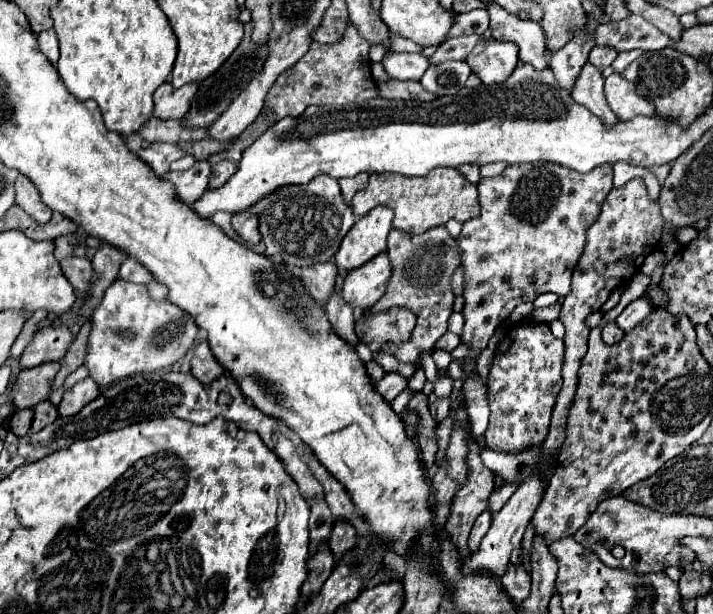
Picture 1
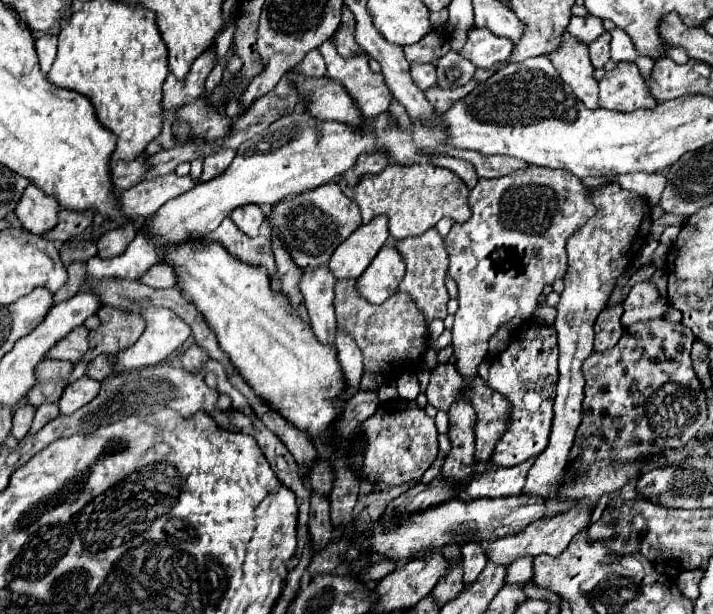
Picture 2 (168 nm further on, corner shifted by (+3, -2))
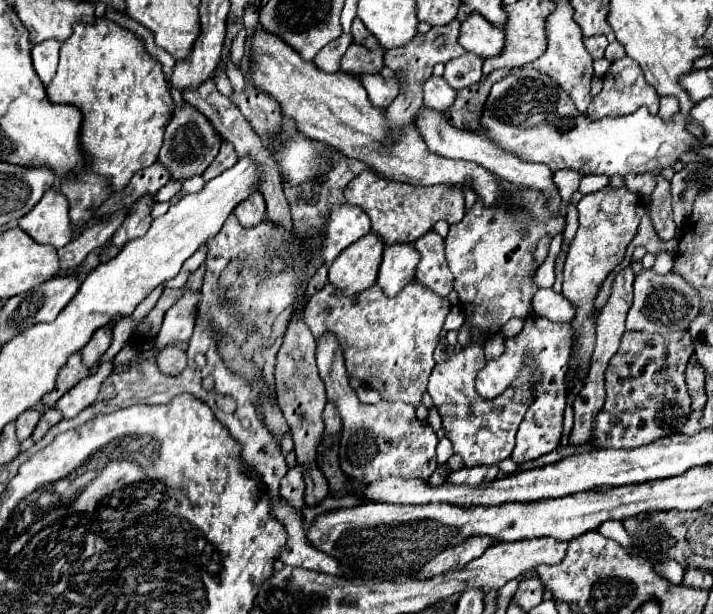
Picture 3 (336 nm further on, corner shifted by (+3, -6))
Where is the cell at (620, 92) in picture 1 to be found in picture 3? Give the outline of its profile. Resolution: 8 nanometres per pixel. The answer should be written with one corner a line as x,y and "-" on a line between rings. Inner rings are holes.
623,57
609,67
607,75
603,77
603,89
593,97
593,101
587,109
587,115
591,119
601,119
607,115
627,115
627,113
637,111
643,105
647,105
649,111
653,115
657,115
659,95
657,95
657,91
653,91
653,87
649,87
649,83
645,83
645,77
641,75
641,67
637,67
637,63
633,59

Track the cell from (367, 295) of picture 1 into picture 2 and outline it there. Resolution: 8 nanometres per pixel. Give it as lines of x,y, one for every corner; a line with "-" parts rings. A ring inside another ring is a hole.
385,245
367,271
357,279
357,289
369,303
383,303
397,291
403,275
405,261
401,253
393,245

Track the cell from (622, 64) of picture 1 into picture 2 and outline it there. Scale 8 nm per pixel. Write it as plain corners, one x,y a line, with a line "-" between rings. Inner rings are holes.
667,47
667,49
665,49
664,56
670,57
677,64
685,64
690,59
686,51
679,47
678,48
677,47

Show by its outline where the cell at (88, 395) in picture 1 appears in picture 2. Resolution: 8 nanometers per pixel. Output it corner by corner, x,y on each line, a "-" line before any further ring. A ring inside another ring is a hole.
81,377
75,383
71,383
65,389
63,397
59,399
59,411
61,411
61,415
71,415
77,409
81,409
83,405
87,405
91,399
97,397
99,387
101,387
101,383
95,381
95,379
91,379
91,377

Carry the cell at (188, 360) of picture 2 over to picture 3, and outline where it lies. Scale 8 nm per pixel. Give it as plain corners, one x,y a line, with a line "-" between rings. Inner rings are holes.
165,347
157,353
157,365
167,375
179,375
187,367
187,355
179,347

